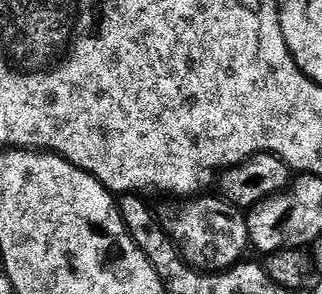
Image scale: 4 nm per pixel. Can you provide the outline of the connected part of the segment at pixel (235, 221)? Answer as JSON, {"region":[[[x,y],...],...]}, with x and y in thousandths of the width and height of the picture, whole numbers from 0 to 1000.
{"region":[[[615,667],[581,684],[578,701],[540,741],[540,759],[522,769],[525,806],[547,827],[562,871],[581,891],[615,912],[720,912],[755,888],[761,850],[776,837],[776,772],[767,731],[755,704],[733,701],[720,687],[705,687],[686,667],[640,673],[652,667]]]}

